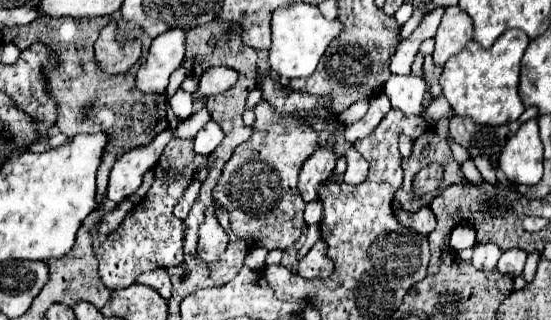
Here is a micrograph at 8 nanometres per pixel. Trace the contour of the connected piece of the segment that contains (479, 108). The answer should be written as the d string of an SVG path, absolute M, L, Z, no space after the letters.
M511 28L501 34L491 48L481 48L475 40L471 40L459 54L447 60L439 84L443 88L443 96L453 106L455 114L469 116L473 122L485 126L501 126L517 120L525 110L517 86L521 56L527 44L529 36L519 28Z

